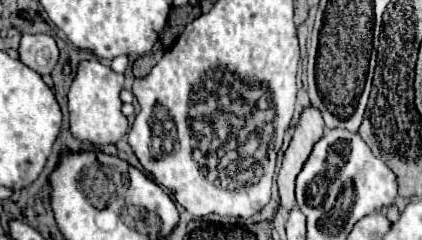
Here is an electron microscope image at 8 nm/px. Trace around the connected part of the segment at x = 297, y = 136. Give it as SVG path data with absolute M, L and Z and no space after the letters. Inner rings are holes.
M312 105L304 107L300 113L300 119L296 123L296 131L292 135L290 147L284 151L282 167L278 173L280 203L286 211L290 211L296 205L296 199L294 199L296 175L300 173L314 143L322 137L322 133L324 133L324 119L322 119L320 111L316 111L316 107L312 107Z

